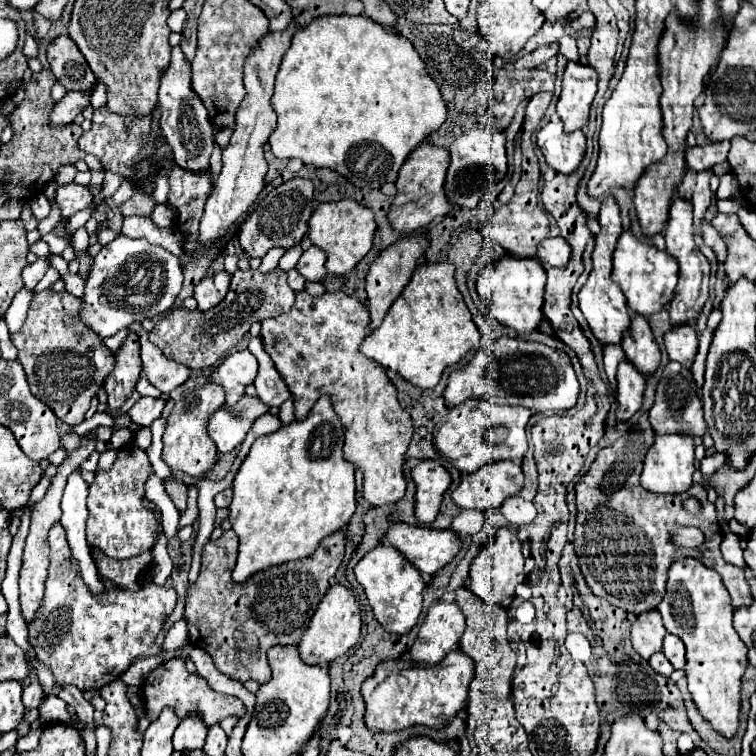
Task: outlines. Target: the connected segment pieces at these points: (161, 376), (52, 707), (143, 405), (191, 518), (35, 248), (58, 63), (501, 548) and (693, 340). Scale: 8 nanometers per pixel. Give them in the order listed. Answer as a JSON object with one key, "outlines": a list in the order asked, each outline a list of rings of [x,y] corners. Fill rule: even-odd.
{"outlines":[[[[134,323],[130,331],[138,331],[142,347],[142,371],[160,393],[170,393],[190,377],[190,369],[186,365],[164,357],[164,353],[148,341],[148,333],[142,329],[140,323]]],[[[44,697],[44,701],[42,701],[42,705],[40,705],[40,717],[46,721],[46,723],[70,723],[70,725],[74,725],[80,733],[84,731],[84,723],[80,721],[80,719],[76,719],[76,717],[72,717],[70,713],[68,713],[68,709],[66,709],[66,703],[62,701],[62,699],[58,699],[58,697]]],[[[142,397],[136,401],[136,405],[128,411],[128,417],[140,425],[140,427],[150,427],[154,419],[160,417],[164,409],[164,401],[162,399],[152,399],[152,397]]],[[[190,485],[187,498],[187,509],[182,513],[177,530],[192,525],[198,517],[197,507],[198,489],[195,485]]],[[[42,239],[36,241],[34,245],[30,245],[30,251],[32,251],[38,259],[44,259],[44,261],[50,263],[50,255],[52,255],[52,253],[50,253],[48,244]]],[[[58,35],[48,45],[48,63],[56,79],[68,91],[88,91],[96,79],[84,55],[68,35]]],[[[498,529],[496,541],[482,548],[478,557],[470,565],[470,585],[468,589],[488,605],[504,605],[514,597],[518,583],[526,579],[524,575],[524,555],[522,545],[516,537],[516,529]]],[[[678,327],[678,331],[672,329],[664,335],[664,341],[670,359],[690,369],[698,353],[698,333],[694,331],[694,327]]]]}

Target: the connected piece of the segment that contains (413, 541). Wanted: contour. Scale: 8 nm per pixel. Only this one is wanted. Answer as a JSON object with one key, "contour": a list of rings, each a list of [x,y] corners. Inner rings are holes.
{"contour":[[[396,523],[396,527],[390,527],[386,539],[426,575],[436,575],[444,569],[458,555],[462,545],[458,535],[450,529],[438,531],[408,523]]]}

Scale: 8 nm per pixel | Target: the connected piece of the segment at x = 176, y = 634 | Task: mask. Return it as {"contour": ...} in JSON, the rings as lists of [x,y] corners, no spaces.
{"contour":[[[181,619],[166,633],[163,649],[166,651],[174,651],[186,644],[188,644],[188,629],[186,621]]]}

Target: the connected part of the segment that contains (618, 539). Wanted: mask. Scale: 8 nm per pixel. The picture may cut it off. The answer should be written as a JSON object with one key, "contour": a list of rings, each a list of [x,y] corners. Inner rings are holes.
{"contour":[[[642,415],[640,423],[628,435],[620,437],[612,447],[602,449],[592,463],[590,471],[582,475],[576,489],[576,533],[574,551],[584,581],[592,595],[606,599],[614,607],[626,613],[646,613],[656,609],[666,593],[668,569],[682,557],[694,557],[708,569],[720,573],[726,591],[730,593],[732,609],[748,607],[754,599],[750,585],[744,577],[744,569],[724,561],[720,553],[722,533],[716,521],[716,507],[708,501],[706,491],[698,485],[690,487],[686,495],[654,495],[640,485],[642,461],[650,445],[654,443],[654,431],[648,415]],[[686,499],[698,499],[702,511],[692,515],[684,509]],[[678,527],[698,527],[704,533],[704,543],[696,549],[680,549],[670,543],[670,531]]]}

